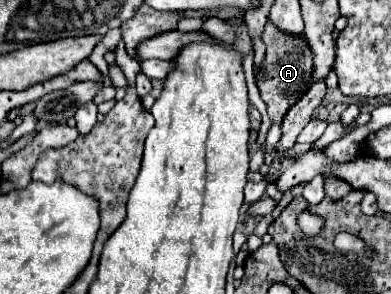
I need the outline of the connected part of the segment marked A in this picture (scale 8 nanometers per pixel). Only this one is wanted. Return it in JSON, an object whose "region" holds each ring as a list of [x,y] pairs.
{"region":[[[272,22],[266,24],[264,32],[262,32],[262,40],[268,48],[268,56],[266,56],[266,80],[258,80],[258,88],[260,88],[260,96],[268,106],[268,118],[274,124],[282,124],[284,114],[288,112],[288,108],[302,96],[302,90],[308,90],[310,84],[310,70],[312,70],[312,54],[310,48],[304,40],[304,36],[290,36],[280,32]]]}

